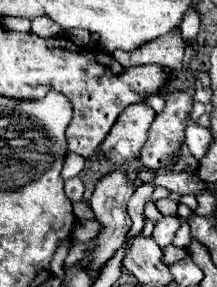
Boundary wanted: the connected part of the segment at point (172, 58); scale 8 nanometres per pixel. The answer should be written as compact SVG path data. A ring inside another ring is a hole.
M180 28L176 32L168 32L168 36L160 36L156 40L150 40L148 44L142 44L140 48L134 48L132 52L114 50L112 56L122 66L140 66L140 64L162 64L164 68L174 70L182 64L184 56L184 38Z

